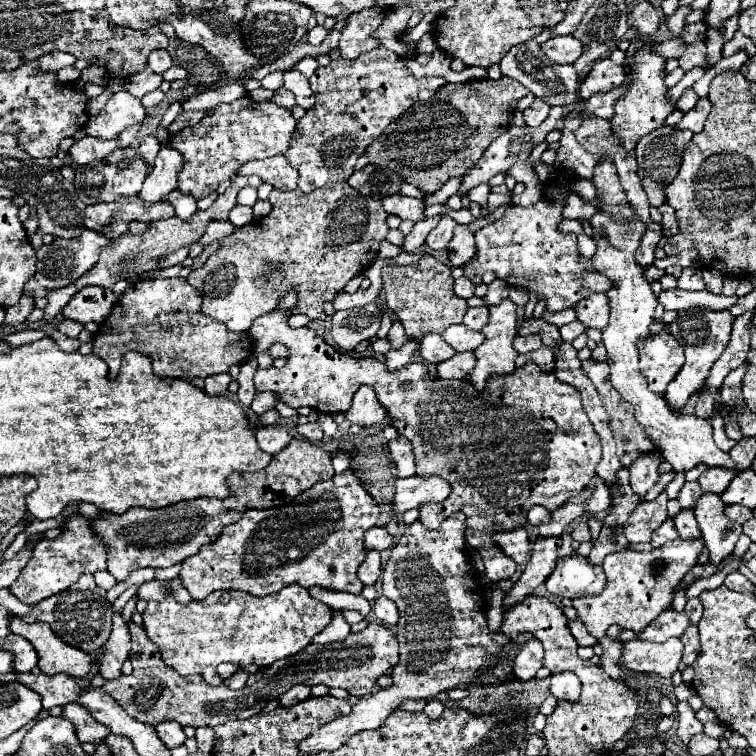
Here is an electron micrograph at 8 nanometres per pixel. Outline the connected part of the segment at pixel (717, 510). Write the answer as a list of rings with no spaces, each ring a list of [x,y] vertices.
[[[702,493],[692,509],[710,551],[710,563],[718,565],[732,553],[742,533],[742,525],[736,525],[724,515],[724,503],[716,493]]]

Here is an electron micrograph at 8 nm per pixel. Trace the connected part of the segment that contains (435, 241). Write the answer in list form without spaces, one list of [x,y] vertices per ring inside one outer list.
[[[448,215],[442,217],[440,223],[430,231],[430,235],[428,235],[428,239],[426,239],[428,247],[430,247],[430,249],[446,249],[448,241],[452,239],[452,231],[454,231],[456,225],[458,225],[458,223],[456,223],[452,217],[448,217]]]

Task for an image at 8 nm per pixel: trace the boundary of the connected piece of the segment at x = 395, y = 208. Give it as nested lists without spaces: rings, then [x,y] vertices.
[[[388,195],[382,199],[382,205],[388,213],[398,215],[400,219],[410,219],[410,221],[422,221],[424,219],[424,203],[420,199],[412,199],[406,195]]]

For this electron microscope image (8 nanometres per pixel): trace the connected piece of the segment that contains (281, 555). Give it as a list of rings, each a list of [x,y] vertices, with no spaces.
[[[348,469],[342,475],[316,483],[286,505],[264,511],[250,509],[240,521],[224,527],[216,541],[204,545],[196,555],[182,561],[180,579],[184,581],[184,587],[190,591],[192,599],[204,599],[218,589],[240,589],[250,595],[270,595],[290,583],[298,583],[302,587],[320,585],[358,595],[364,587],[356,577],[356,571],[366,557],[364,533],[378,523],[378,515],[378,503],[364,491],[360,481]]]

